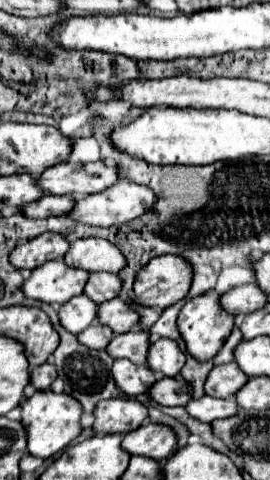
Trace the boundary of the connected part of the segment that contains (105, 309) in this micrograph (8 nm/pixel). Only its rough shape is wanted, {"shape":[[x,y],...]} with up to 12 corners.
{"shape":[[114,298],[98,304],[98,322],[114,334],[138,324],[138,314]]}

